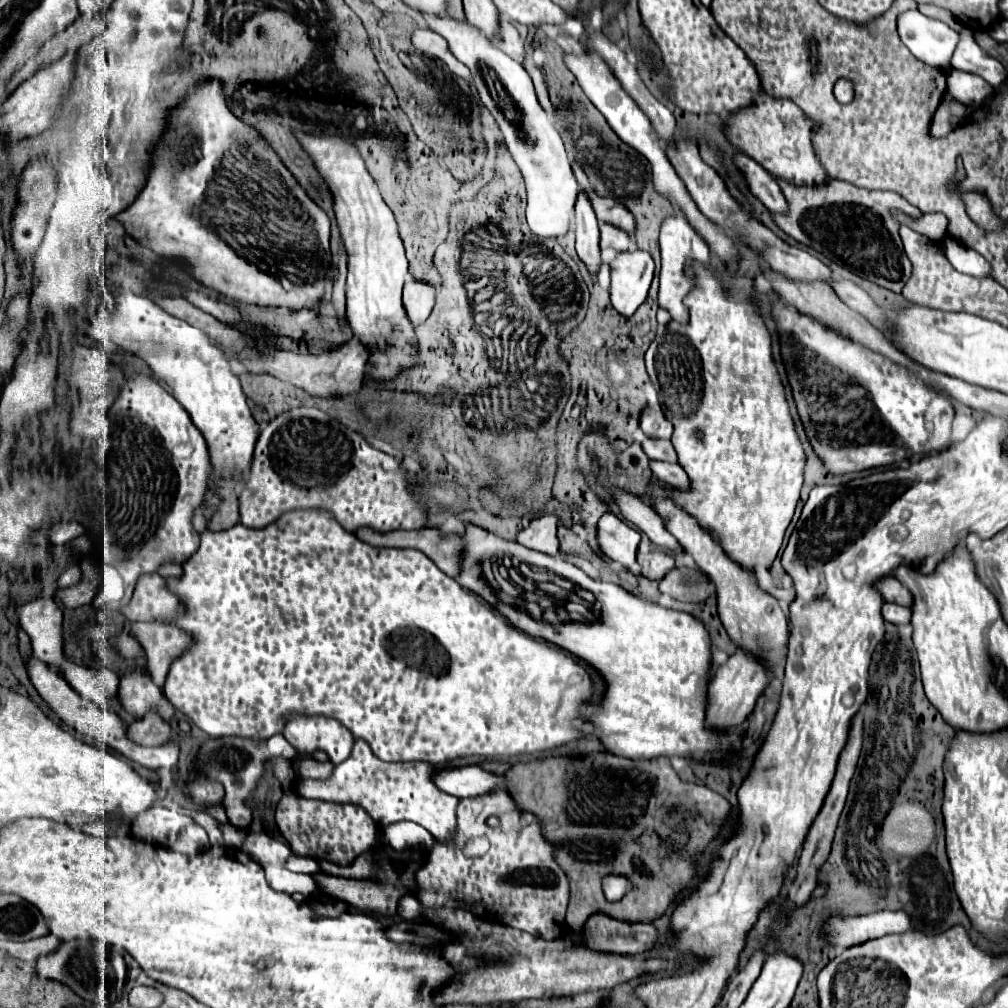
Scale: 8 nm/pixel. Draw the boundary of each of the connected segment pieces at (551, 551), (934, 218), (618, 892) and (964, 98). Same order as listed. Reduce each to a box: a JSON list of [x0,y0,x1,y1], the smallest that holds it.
[[516,513,560,555],[896,213,948,241],[602,875,632,901],[948,71,994,103]]

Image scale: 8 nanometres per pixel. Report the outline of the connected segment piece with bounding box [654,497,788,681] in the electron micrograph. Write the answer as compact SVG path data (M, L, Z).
M660 499L654 503L656 513L662 517L666 529L678 539L682 549L692 555L696 565L708 575L708 579L716 585L716 597L718 597L718 613L724 623L726 633L730 635L732 643L738 649L744 647L764 647L764 659L772 663L772 681L776 679L776 671L782 669L786 659L786 645L788 645L788 619L784 611L778 607L778 601L764 593L752 571L742 569L734 561L726 557L726 553L720 549L720 545L714 541L714 537L702 529L694 517L690 517L686 511L670 503L670 499Z

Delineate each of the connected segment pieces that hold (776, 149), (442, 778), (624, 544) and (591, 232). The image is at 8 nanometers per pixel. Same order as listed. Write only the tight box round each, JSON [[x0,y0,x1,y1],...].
[[724,91,830,185],[434,765,506,797],[598,513,640,567],[576,199,602,277]]

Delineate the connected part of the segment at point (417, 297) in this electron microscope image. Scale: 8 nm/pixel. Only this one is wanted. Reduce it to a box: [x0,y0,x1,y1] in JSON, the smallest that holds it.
[404,281,434,325]

